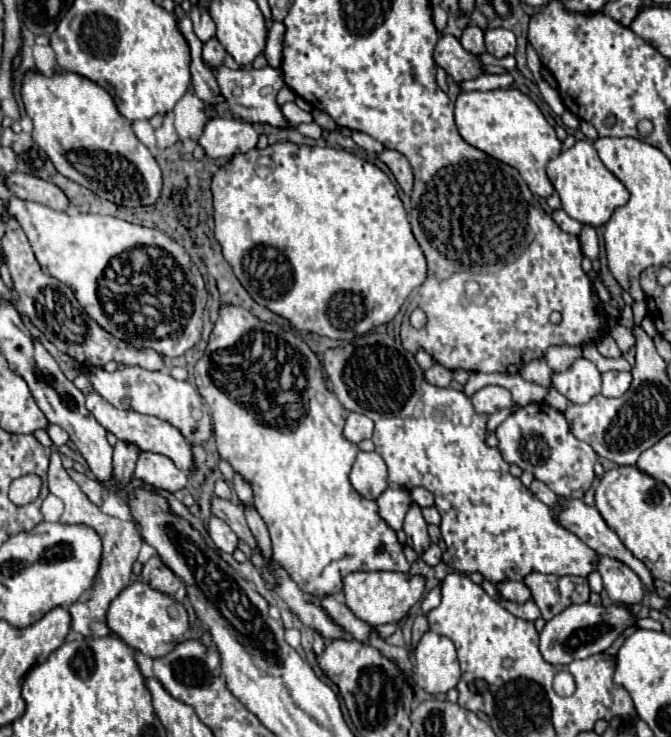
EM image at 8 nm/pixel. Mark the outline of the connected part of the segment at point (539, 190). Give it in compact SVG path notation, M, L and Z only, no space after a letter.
M517 88L461 92L455 100L455 124L467 144L517 168L535 196L547 198L553 194L545 166L561 152L561 142L557 140L555 130L549 126L537 104L527 94Z

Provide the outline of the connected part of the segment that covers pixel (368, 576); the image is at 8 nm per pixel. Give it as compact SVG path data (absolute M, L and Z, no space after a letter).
M353 572L343 580L345 586L345 604L357 618L371 626L381 626L389 622L403 620L409 610L419 602L425 590L425 578L419 574L403 572Z

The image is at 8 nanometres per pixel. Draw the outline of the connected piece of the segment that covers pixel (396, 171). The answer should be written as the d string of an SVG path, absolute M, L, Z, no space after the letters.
M385 148L385 150L379 154L379 158L389 166L389 170L391 170L393 176L397 178L399 186L403 188L403 192L409 194L411 188L413 188L413 170L411 170L407 158L405 158L401 152L391 150L391 148Z

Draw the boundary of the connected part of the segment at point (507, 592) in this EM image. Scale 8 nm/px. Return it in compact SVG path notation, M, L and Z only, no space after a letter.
M501 580L495 582L495 588L499 590L499 594L507 600L513 602L527 602L531 598L531 592L527 590L527 586L523 582L515 582L515 580Z

